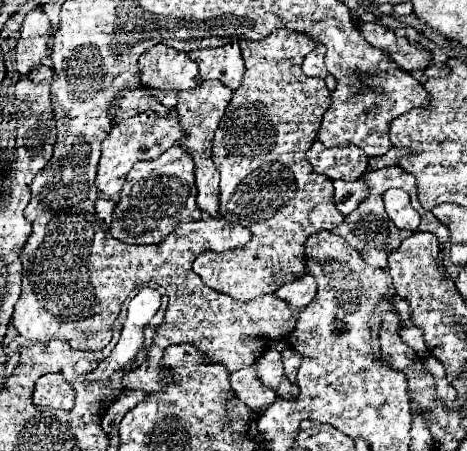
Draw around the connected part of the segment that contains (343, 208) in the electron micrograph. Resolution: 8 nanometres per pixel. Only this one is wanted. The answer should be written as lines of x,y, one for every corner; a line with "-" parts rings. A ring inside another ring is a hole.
359,178
359,180
353,180
353,182
335,180
333,186
335,186
335,198
333,198
333,202
335,202
337,210
341,214
345,214
345,216
349,212
353,212
359,206
359,202
363,198
367,198
367,194
369,194
365,178

